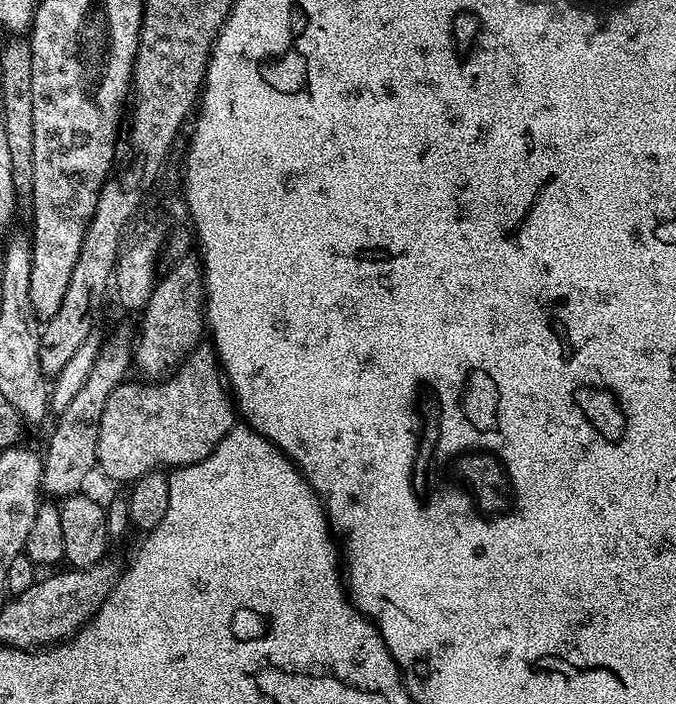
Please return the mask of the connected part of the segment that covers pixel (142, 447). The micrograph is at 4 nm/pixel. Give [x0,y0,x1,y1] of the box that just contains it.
[96,346,238,482]

